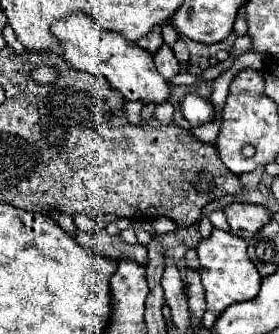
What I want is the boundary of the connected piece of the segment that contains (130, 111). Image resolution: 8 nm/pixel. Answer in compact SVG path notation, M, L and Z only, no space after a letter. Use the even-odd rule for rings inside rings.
M126 102L122 108L126 110L124 114L126 114L126 120L128 122L132 122L132 124L138 124L140 122L140 110L144 108L142 102Z

